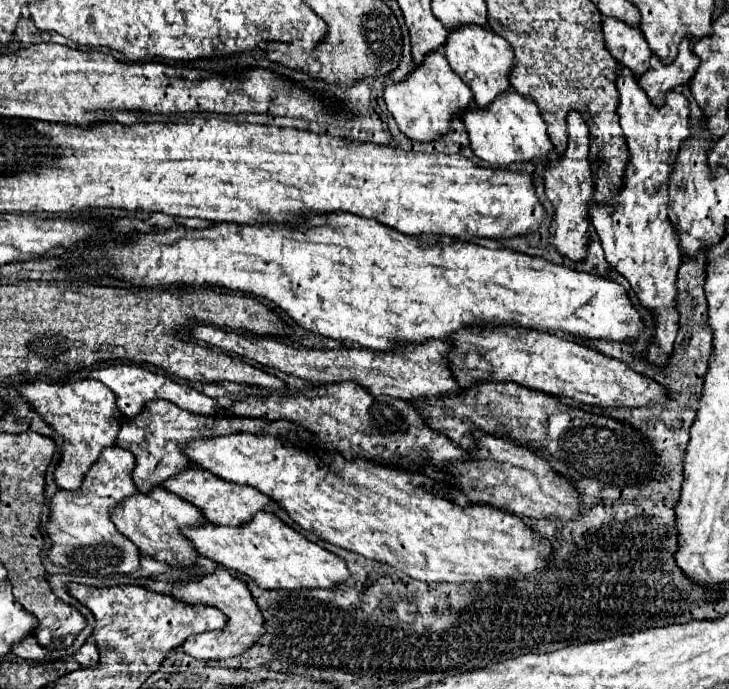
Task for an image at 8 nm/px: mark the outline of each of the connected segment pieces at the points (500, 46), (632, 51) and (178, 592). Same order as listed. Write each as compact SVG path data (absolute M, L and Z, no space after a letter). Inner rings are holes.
M474 23L452 29L444 43L444 55L450 67L472 89L478 107L486 107L488 103L492 103L492 99L498 97L498 93L510 89L508 75L512 71L512 47L506 39L496 35L492 29Z
M604 17L602 33L608 51L614 55L616 61L626 65L634 75L642 75L644 71L648 71L648 61L652 51L640 29L628 27L620 19Z
M218 569L212 575L206 575L204 579L196 581L182 581L176 583L176 589L172 591L172 597L188 603L202 603L216 607L228 615L228 625L222 631L208 631L196 637L188 637L182 643L182 649L192 655L194 659L228 659L242 655L248 651L248 647L256 645L258 639L264 637L264 615L260 615L260 607L256 607L256 601L252 599L252 593L248 591L248 585L242 583L242 579L232 577L226 569Z

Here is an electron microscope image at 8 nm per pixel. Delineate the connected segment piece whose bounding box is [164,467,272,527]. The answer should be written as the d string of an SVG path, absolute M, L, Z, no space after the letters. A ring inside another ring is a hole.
M194 467L188 471L182 471L180 475L170 477L164 487L170 493L176 493L178 497L182 497L184 501L196 505L198 509L202 509L204 517L214 523L214 525L232 525L232 527L240 527L244 523L248 523L256 513L264 511L264 507L268 503L272 503L272 499L260 491L256 491L254 487L246 487L246 485L234 485L226 479L218 479L218 475L212 475L208 469L202 467Z

